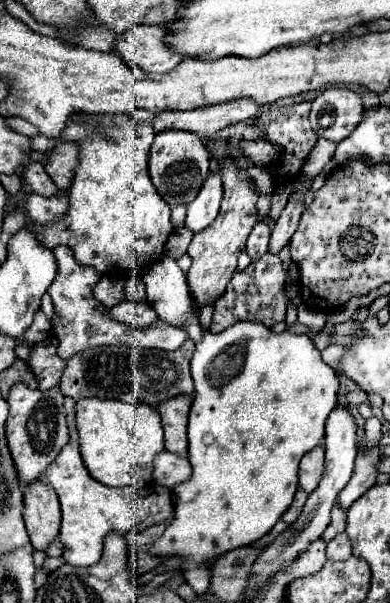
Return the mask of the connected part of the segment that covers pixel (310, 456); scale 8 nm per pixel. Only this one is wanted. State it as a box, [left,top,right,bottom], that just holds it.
[299,445,325,493]

